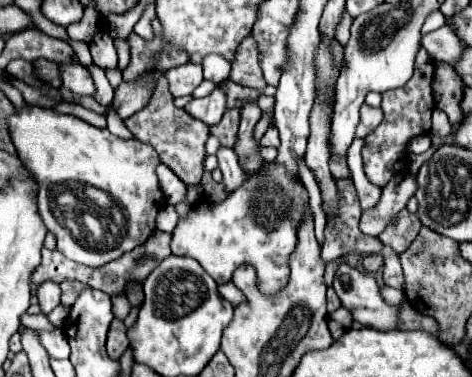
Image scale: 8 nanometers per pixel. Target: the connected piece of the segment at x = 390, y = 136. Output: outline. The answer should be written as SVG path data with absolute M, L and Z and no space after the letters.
M421 47L419 55L415 59L415 73L407 81L407 85L383 93L381 109L383 109L385 117L383 117L381 125L365 139L365 147L363 147L363 171L365 171L367 179L371 179L377 187L385 187L389 183L389 177L403 171L407 141L431 131L431 113L435 107L433 89L431 89L433 71L435 71L435 63L427 55L427 51Z

